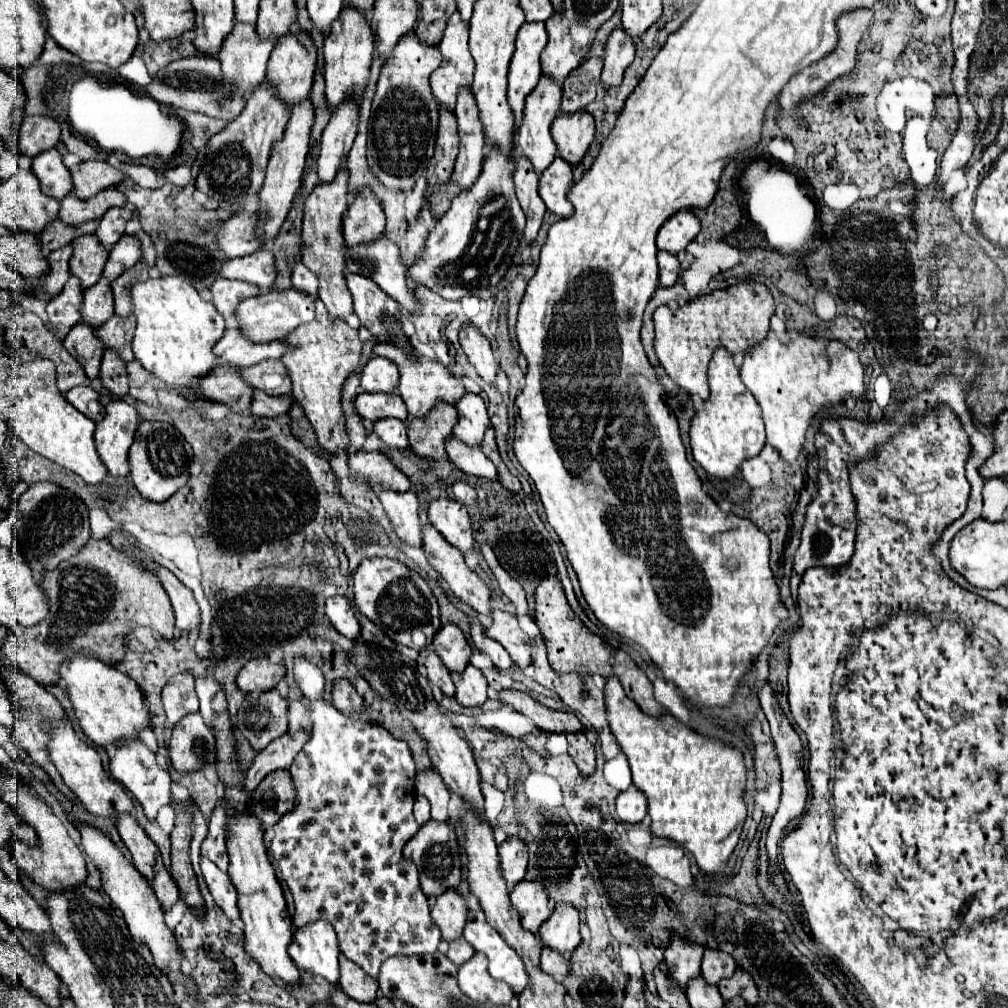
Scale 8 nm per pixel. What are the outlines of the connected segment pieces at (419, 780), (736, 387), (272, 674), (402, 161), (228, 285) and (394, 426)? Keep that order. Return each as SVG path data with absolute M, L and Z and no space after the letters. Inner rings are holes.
M426 769L416 773L416 793L428 797L432 805L432 817L436 821L448 821L448 799L450 791L444 781L438 777L436 769Z
M724 347L714 351L708 369L708 381L710 397L704 401L704 409L694 413L690 423L690 447L694 459L704 467L708 475L728 479L738 471L742 461L756 457L762 451L766 443L764 421L754 395L742 383L738 367L734 365L730 351Z
M258 657L254 661L248 661L240 673L238 673L238 687L248 693L268 691L272 689L286 673L284 663L270 663L266 657Z
M408 33L398 41L390 61L384 63L372 101L372 117L368 123L368 163L376 171L378 179L388 189L412 189L422 175L426 161L434 153L436 129L438 129L438 101L430 93L430 73L438 69L442 55L438 47L422 45L414 33ZM386 151L422 151L422 159L416 157L390 157Z
M218 277L214 281L214 285L210 287L210 291L212 291L212 303L214 303L214 307L224 315L226 321L236 319L234 317L234 309L238 309L240 301L258 295L258 287L256 285L250 285L246 281L222 279L222 277Z
M394 417L378 419L374 423L374 433L380 435L390 449L406 449L408 447L408 433L406 433L404 421L398 421Z

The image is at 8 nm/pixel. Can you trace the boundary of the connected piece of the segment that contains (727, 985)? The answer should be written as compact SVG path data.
M736 967L734 977L728 977L726 981L720 981L718 989L720 989L720 993L722 993L724 999L732 999L732 997L740 995L750 1005L756 1005L758 1003L758 987L756 987L754 979L750 979L744 969L738 969Z

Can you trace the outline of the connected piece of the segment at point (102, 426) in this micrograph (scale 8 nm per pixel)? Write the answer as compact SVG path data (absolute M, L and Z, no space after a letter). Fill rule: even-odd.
M110 401L106 405L106 415L96 423L94 445L98 457L104 461L108 475L128 477L128 449L134 441L134 433L140 419L132 405L126 401Z

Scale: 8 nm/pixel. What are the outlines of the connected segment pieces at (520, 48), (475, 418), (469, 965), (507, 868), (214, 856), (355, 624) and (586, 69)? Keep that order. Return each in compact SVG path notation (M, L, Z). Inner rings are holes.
M542 21L524 23L516 39L516 51L510 61L508 73L508 101L514 113L516 131L522 123L522 111L526 95L538 85L540 79L540 53L546 47L546 27ZM538 75L538 77L536 77Z
M464 393L458 399L456 411L458 411L458 423L454 425L452 433L468 445L480 445L486 429L492 427L482 397L474 393Z
M476 953L458 969L458 985L466 997L476 1003L494 1003L508 1005L514 997L514 991L504 981L494 981L486 969L486 957Z
M508 837L500 847L498 847L504 879L508 887L512 889L516 883L524 879L526 867L528 867L528 847L520 837Z
M220 803L210 819L208 837L202 843L202 857L208 857L222 871L228 869L228 853L226 853L226 807Z
M336 595L336 597L330 597L326 601L326 615L332 623L332 627L348 637L348 639L356 639L360 635L360 621L356 619L354 615L354 609L352 609L352 603L348 607L348 599L342 597L342 595Z
M590 57L570 73L564 81L564 95L562 95L562 113L572 115L584 109L588 103L596 99L596 89L600 81L600 71L602 71L602 59Z

